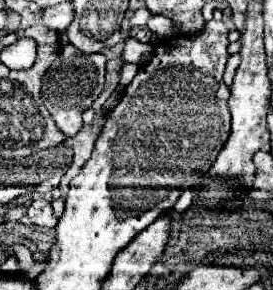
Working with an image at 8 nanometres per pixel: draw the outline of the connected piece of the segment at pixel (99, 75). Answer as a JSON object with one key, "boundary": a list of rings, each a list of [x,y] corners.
{"boundary":[[[65,45],[57,61],[53,61],[51,69],[45,73],[41,83],[41,99],[43,99],[43,105],[49,109],[57,129],[61,129],[65,137],[73,137],[83,127],[81,113],[89,109],[91,103],[101,93],[105,83],[105,61],[107,59],[101,53],[89,55],[89,53],[77,51],[73,45]]]}

